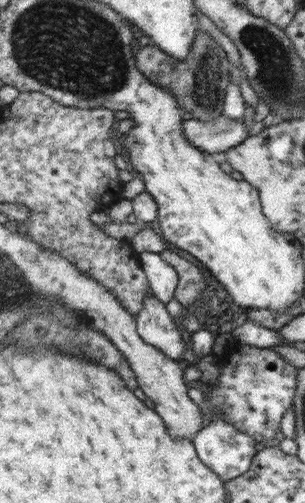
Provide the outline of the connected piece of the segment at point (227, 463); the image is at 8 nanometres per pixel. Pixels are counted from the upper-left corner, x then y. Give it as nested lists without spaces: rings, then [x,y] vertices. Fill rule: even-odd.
[[[222,419],[212,420],[210,424],[201,428],[191,438],[199,459],[211,468],[223,482],[239,477],[251,465],[253,456],[258,452],[257,443],[250,435],[241,433],[236,427],[225,423]]]

